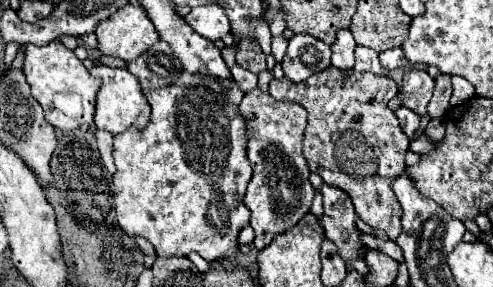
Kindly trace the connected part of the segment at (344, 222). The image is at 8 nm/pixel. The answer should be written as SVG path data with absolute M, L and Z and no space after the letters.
M322 184L320 192L324 200L324 214L320 224L324 228L326 238L338 246L338 252L346 262L350 258L360 258L356 252L364 248L364 244L358 238L360 232L354 224L358 216L354 212L350 196L344 190L332 188L328 184Z

